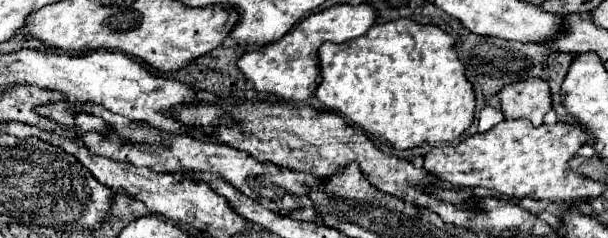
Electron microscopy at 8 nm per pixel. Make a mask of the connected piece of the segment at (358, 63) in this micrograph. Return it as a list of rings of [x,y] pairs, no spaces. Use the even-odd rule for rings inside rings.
[[[409,18],[374,24],[364,36],[350,42],[324,42],[318,52],[322,82],[316,90],[318,100],[332,112],[352,120],[364,132],[384,138],[396,150],[428,144],[450,144],[460,138],[474,120],[474,90],[464,76],[454,38],[438,26],[422,26]]]

